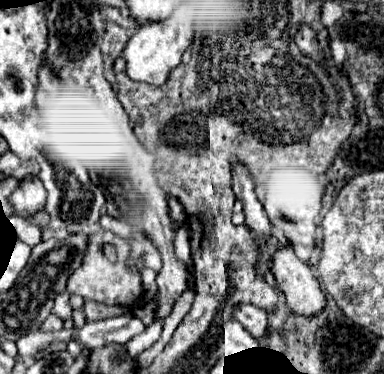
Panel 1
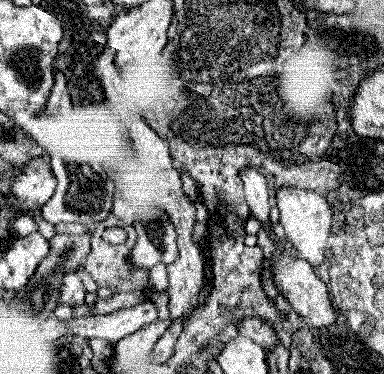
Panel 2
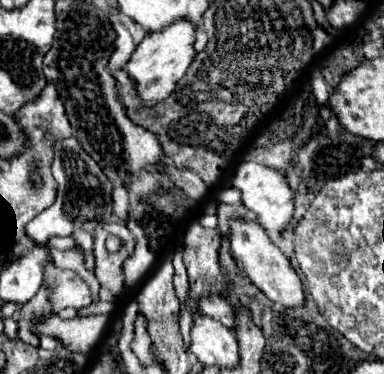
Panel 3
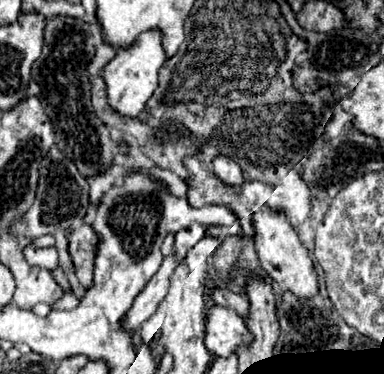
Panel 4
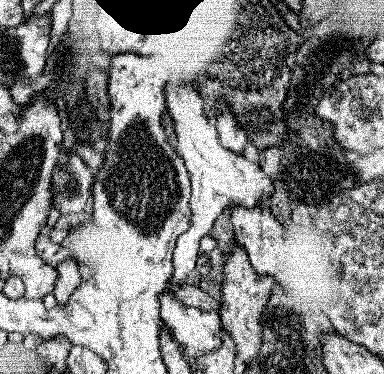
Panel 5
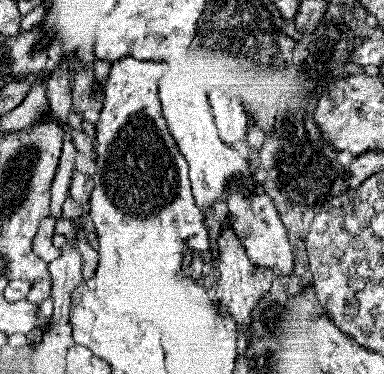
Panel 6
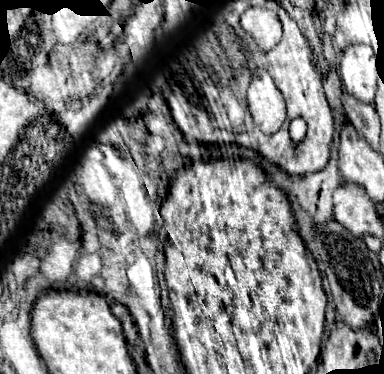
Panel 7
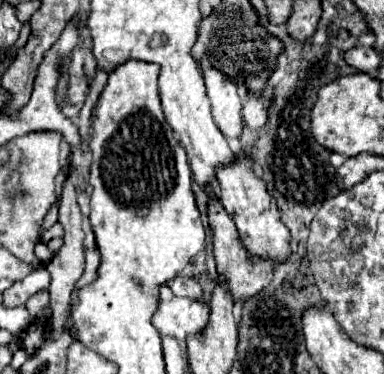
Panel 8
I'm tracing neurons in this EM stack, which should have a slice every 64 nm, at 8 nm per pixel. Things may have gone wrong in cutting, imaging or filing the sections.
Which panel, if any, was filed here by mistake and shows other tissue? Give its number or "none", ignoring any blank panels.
7

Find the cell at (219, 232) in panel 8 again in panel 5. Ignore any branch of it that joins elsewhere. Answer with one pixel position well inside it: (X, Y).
(245, 296)

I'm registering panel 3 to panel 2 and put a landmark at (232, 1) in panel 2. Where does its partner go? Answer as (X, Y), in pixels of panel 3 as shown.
(261, 17)

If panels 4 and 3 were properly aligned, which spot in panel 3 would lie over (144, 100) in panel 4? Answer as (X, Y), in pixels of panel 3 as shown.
(166, 98)

